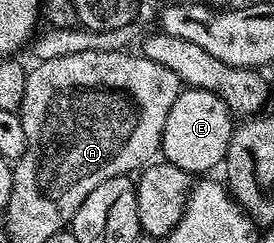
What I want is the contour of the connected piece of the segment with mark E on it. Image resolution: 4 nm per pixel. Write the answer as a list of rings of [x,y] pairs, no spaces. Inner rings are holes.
[[[187,87],[182,91],[175,95],[168,110],[160,152],[167,164],[180,166],[180,170],[191,174],[206,174],[209,168],[217,164],[219,167],[226,159],[232,131],[232,113],[220,97],[208,90]]]

